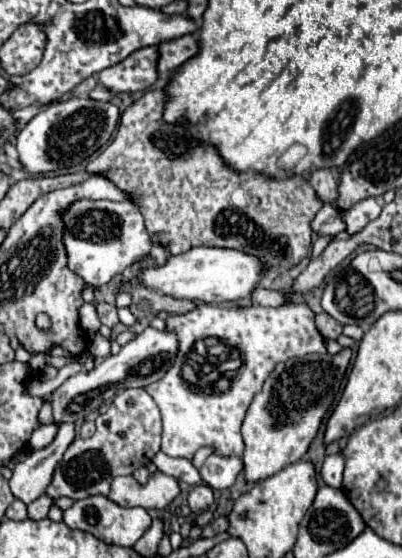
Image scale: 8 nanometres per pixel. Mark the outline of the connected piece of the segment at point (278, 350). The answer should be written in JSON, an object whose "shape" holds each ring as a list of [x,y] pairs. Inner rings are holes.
{"shape":[[[285,302],[277,308],[219,308],[211,304],[197,304],[187,314],[169,316],[167,330],[177,330],[177,336],[181,338],[181,354],[177,354],[173,370],[169,370],[161,382],[153,382],[153,386],[147,386],[145,390],[157,402],[163,416],[161,450],[167,456],[181,456],[187,460],[191,460],[201,446],[215,446],[215,452],[221,456],[241,456],[241,422],[245,418],[247,406],[261,390],[267,374],[271,374],[273,368],[283,360],[313,352],[327,352],[325,338],[315,326],[315,312],[307,306],[307,302]]]}

